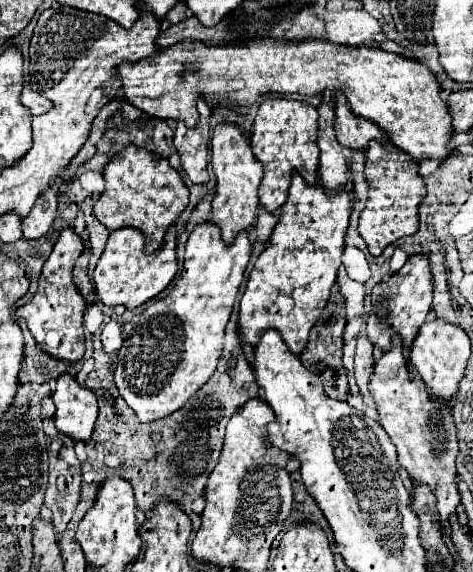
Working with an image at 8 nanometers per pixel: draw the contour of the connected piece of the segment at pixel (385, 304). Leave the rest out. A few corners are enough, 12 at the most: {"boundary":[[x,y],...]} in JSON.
{"boundary":[[423,254],[373,288],[369,342],[381,352],[411,344],[431,310]]}

